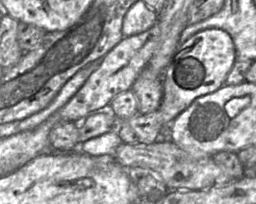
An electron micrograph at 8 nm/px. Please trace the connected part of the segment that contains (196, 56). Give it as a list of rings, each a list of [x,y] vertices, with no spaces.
[[[206,29],[197,32],[184,44],[179,44],[176,54],[164,72],[163,96],[159,108],[149,114],[137,114],[118,122],[129,125],[142,144],[154,143],[162,136],[167,138],[170,124],[195,99],[213,93],[225,84],[225,79],[236,60],[234,42],[226,31]]]

